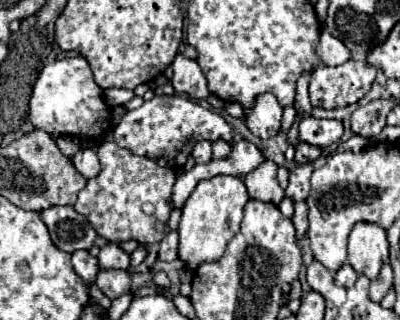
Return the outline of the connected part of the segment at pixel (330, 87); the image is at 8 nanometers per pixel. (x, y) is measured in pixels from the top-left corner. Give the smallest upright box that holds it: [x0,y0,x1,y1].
[309,58,377,108]

